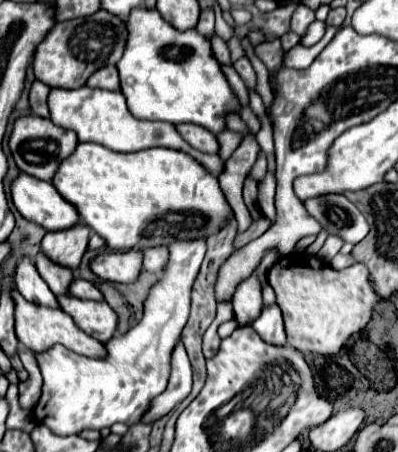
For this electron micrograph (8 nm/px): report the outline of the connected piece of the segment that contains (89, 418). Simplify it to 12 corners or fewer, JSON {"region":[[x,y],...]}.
{"region":[[205,241],[169,245],[145,315],[91,359],[37,353],[35,421],[137,425],[165,391]]}

